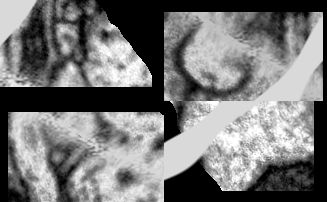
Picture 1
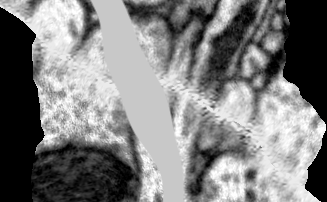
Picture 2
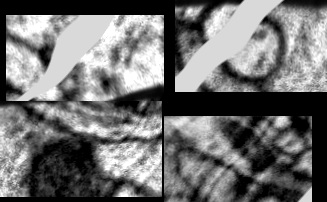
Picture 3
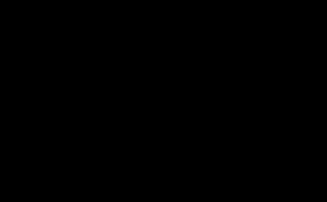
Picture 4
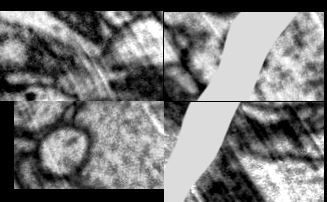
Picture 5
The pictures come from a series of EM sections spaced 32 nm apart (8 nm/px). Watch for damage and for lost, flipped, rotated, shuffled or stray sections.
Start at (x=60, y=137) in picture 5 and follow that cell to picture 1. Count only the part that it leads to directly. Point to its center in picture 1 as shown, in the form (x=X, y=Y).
(x=207, y=58)

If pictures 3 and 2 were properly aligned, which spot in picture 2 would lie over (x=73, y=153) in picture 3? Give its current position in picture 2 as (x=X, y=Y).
(x=113, y=182)

